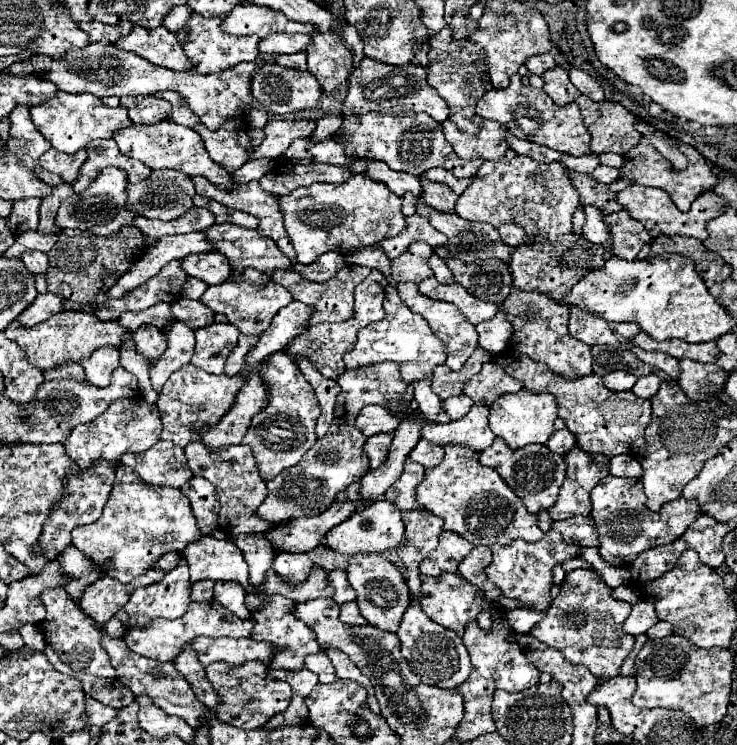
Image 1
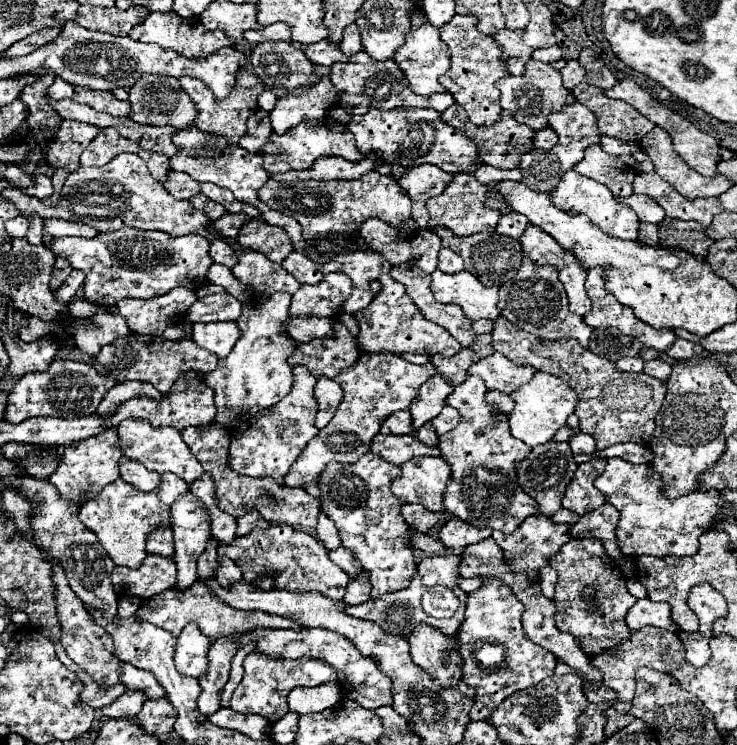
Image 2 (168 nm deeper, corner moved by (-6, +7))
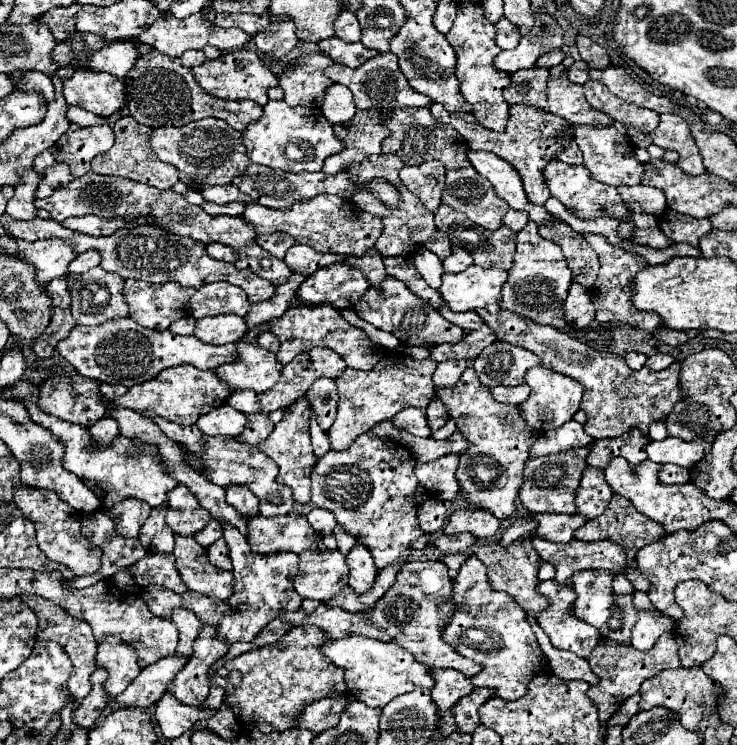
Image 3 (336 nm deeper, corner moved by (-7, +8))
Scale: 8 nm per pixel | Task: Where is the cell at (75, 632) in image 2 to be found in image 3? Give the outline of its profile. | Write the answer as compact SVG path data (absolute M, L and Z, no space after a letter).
M96 668L90 676L90 682L92 682L92 690L90 694L82 700L82 704L78 706L78 710L74 712L74 724L82 726L82 728L92 728L96 724L96 720L100 718L102 710L106 708L110 696L104 688L108 680L108 672L104 668Z

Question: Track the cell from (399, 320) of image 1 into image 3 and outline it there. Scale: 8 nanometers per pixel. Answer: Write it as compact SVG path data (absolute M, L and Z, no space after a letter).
M386 276L386 280L376 286L368 288L368 292L356 304L356 314L376 326L378 330L394 334L404 346L436 346L436 344L458 344L464 338L464 330L440 316L430 304L424 304L418 296L414 296L404 282Z

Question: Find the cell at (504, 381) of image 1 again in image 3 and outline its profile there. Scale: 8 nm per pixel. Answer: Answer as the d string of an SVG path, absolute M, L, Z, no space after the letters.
M494 342L490 344L488 348L482 350L482 354L474 360L472 368L476 370L480 382L488 388L494 388L494 386L518 386L524 382L524 374L532 368L532 366L538 366L540 360L538 356L534 356L532 352L524 350L524 348L518 348L518 346L512 346L512 344L504 344L504 342Z

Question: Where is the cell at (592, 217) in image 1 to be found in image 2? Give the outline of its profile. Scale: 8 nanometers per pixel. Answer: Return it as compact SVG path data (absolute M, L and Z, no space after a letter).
M569 169L561 177L559 185L551 191L551 201L555 201L555 207L557 209L569 211L569 213L587 215L593 225L597 225L599 229L603 229L603 233L607 233L611 237L617 237L617 239L633 239L633 241L639 241L641 245L645 245L639 239L639 225L641 225L641 221L635 217L635 213L631 209L627 209L627 205L619 203L613 197L613 193L603 183L597 183L593 179L587 179L587 177L579 175L579 173L575 173L573 169Z

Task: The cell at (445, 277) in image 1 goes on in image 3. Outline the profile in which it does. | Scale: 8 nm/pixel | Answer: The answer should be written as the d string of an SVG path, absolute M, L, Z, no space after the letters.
M452 246L452 254L442 262L444 264L444 272L462 272L472 264L472 256L468 252L464 252L464 248L460 246Z

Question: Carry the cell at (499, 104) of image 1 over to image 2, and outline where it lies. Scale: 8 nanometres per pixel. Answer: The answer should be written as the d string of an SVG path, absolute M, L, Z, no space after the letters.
M533 59L527 63L525 75L501 79L499 89L501 89L501 107L511 111L519 123L529 125L531 129L547 127L547 115L553 109L559 109L573 101L573 93L561 85L561 73L547 63L533 61Z

